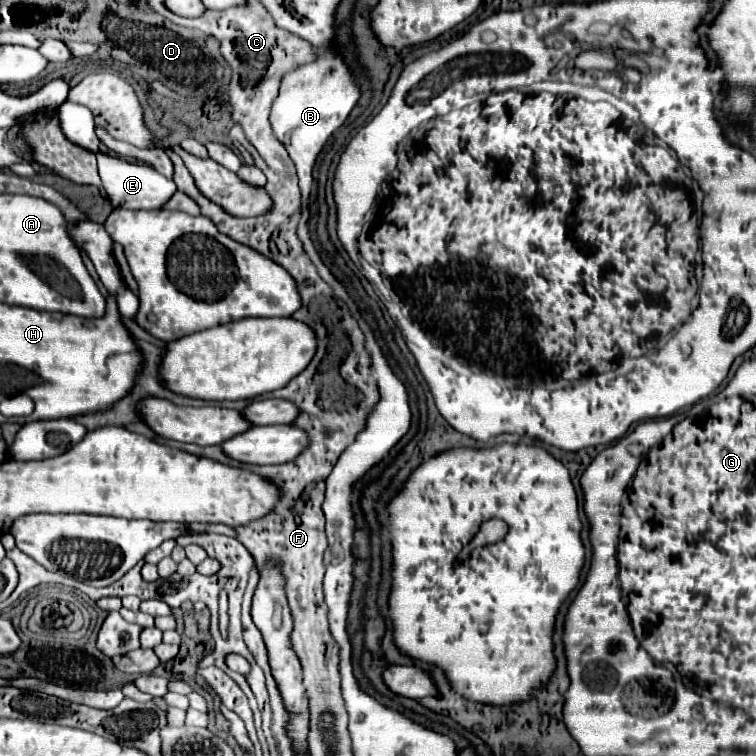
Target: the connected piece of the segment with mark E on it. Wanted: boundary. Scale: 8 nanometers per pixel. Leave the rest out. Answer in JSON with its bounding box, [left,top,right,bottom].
[96,150,176,210]

